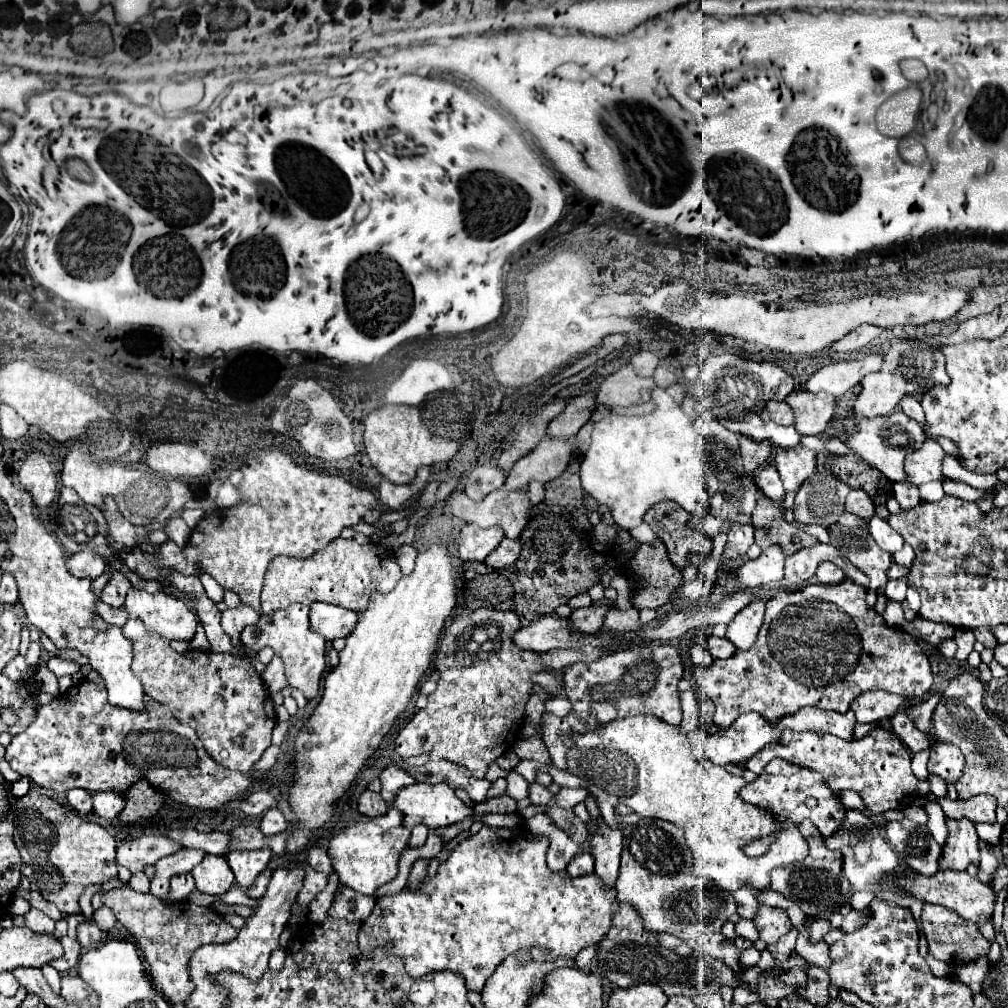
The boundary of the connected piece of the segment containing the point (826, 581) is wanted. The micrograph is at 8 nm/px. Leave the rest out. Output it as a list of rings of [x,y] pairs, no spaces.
[[[823,561],[823,563],[817,567],[815,577],[817,577],[819,583],[823,583],[823,585],[835,585],[835,583],[845,581],[845,575],[843,575],[843,571],[839,569],[839,565],[835,565],[835,563],[831,563],[831,561]]]

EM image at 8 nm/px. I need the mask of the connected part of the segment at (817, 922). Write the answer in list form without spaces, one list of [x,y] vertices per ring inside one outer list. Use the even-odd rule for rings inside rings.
[[[807,917],[807,931],[809,931],[809,939],[811,943],[819,943],[823,941],[823,937],[831,931],[831,925],[827,919],[817,919],[817,917]]]

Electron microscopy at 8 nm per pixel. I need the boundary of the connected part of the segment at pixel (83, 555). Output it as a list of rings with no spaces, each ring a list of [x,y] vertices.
[[[81,551],[69,557],[69,569],[75,577],[99,577],[107,569],[107,559],[97,555],[95,551]]]

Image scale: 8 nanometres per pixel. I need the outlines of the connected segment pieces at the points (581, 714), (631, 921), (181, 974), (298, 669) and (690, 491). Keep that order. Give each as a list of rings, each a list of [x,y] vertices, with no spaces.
[[[637,645],[629,649],[615,651],[607,657],[601,657],[593,663],[575,663],[567,667],[563,683],[567,697],[571,701],[571,713],[565,717],[555,717],[549,711],[543,711],[541,739],[553,759],[557,769],[569,771],[567,751],[573,747],[573,733],[589,733],[605,727],[609,721],[627,717],[627,715],[653,715],[673,727],[681,723],[681,701],[677,683],[683,677],[681,655],[673,645]]]
[[[621,903],[619,913],[615,915],[615,921],[605,935],[605,939],[599,943],[597,951],[597,963],[601,967],[601,973],[617,987],[633,987],[641,983],[659,985],[665,995],[699,995],[705,991],[717,991],[723,983],[735,987],[735,979],[731,969],[721,959],[715,959],[711,955],[695,955],[695,957],[679,957],[677,953],[669,951],[657,941],[655,933],[649,933],[643,929],[643,919],[639,911],[631,903]]]
[[[131,887],[111,889],[103,895],[103,903],[113,909],[117,921],[129,929],[137,939],[137,945],[145,957],[145,967],[149,969],[151,983],[155,991],[171,1001],[171,1005],[185,1005],[193,993],[193,981],[189,975],[189,961],[195,949],[209,943],[229,943],[237,937],[237,929],[229,925],[215,909],[199,907],[189,901],[179,905],[163,905],[151,893],[139,893]]]
[[[291,603],[287,609],[279,609],[269,615],[261,615],[255,625],[249,625],[241,633],[241,643],[257,653],[261,647],[273,647],[275,655],[279,655],[285,663],[287,683],[295,689],[301,689],[307,699],[315,699],[321,683],[321,675],[327,667],[325,663],[325,637],[309,629],[309,607],[301,603]]]
[[[659,393],[655,411],[647,415],[607,415],[593,423],[591,445],[581,459],[581,485],[599,503],[611,509],[621,529],[633,529],[647,509],[671,499],[691,515],[709,513],[701,437],[693,421],[665,393]]]

